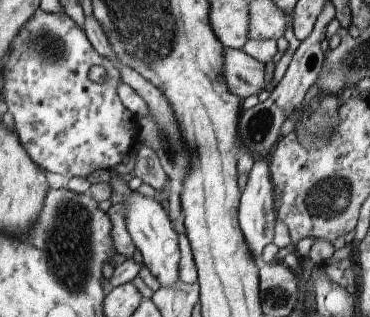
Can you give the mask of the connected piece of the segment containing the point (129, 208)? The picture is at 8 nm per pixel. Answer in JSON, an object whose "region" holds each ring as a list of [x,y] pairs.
{"region":[[[131,193],[122,203],[127,232],[138,252],[143,265],[159,281],[160,286],[169,286],[179,282],[178,262],[180,248],[178,247],[178,233],[174,229],[169,215],[162,207],[162,203],[155,197],[143,197],[139,193]]]}

